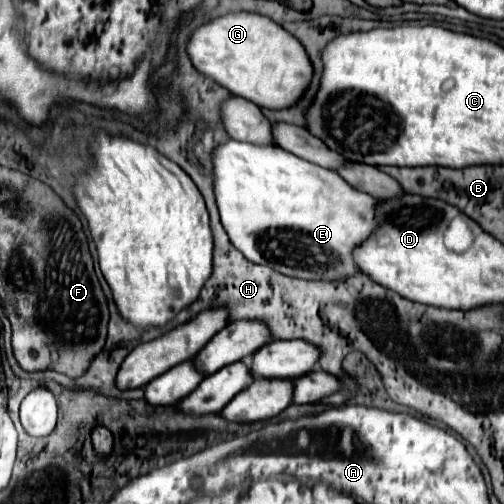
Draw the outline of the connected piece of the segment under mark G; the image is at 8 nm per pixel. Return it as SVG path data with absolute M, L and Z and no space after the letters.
M250 12L226 14L200 26L188 40L188 56L196 70L216 80L234 96L270 110L296 106L314 74L312 62L298 38L274 20Z

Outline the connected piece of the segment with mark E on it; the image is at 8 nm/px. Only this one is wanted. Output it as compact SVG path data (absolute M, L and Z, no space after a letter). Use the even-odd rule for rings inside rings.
M228 140L214 150L212 162L216 174L214 192L222 226L230 242L250 262L270 266L280 274L302 280L340 282L360 274L352 254L378 228L378 222L374 222L374 206L378 206L376 198L352 188L338 172L302 160L280 146L256 146Z

